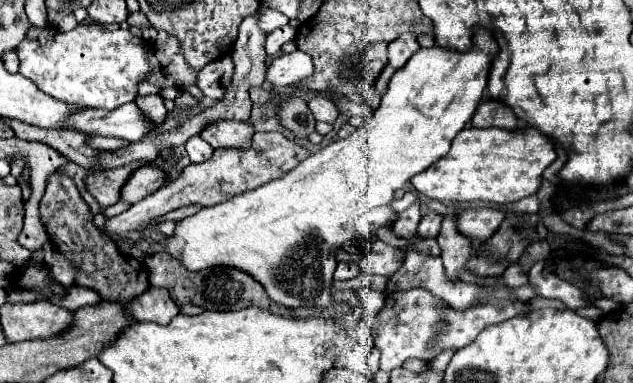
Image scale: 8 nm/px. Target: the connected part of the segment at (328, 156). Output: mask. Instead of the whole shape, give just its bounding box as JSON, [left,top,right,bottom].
[164,27,500,307]

